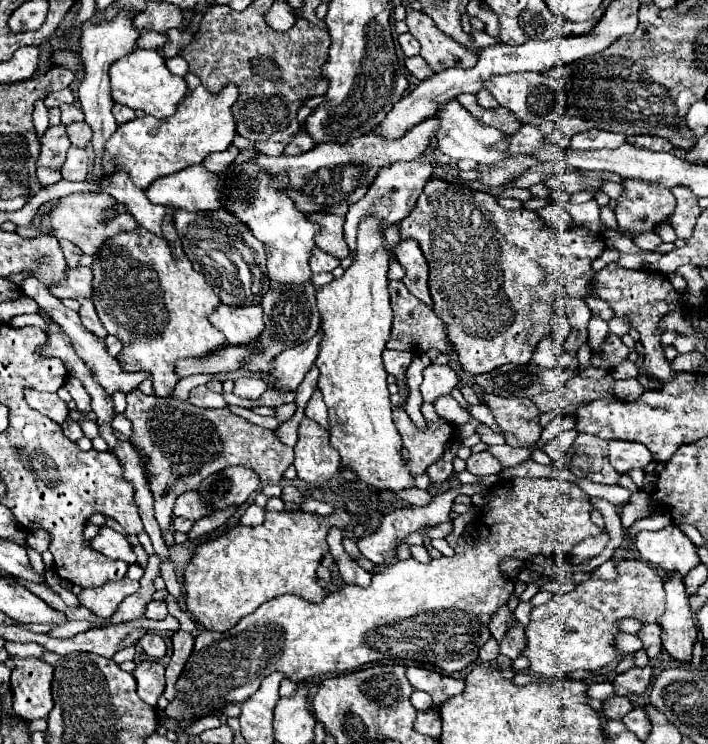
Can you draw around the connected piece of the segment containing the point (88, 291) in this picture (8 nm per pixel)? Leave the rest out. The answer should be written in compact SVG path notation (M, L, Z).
M86 266L66 268L66 282L48 286L56 298L90 298L92 296L92 270Z

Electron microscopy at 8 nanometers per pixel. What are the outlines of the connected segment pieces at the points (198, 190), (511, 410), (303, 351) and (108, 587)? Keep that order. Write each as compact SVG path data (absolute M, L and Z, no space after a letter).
M202 164L188 166L178 174L158 178L146 188L146 196L154 204L176 206L190 212L220 208L220 174L208 172Z
M484 392L482 402L492 410L496 424L502 428L506 444L530 448L540 440L540 414L530 398L502 398Z
M318 330L316 336L310 338L308 342L278 354L272 362L274 370L266 372L270 376L268 386L278 384L282 388L296 390L298 384L304 380L304 376L314 366L314 358L318 358L318 338L322 338L322 330Z
M122 578L118 582L108 582L104 586L98 588L86 588L78 594L78 600L84 608L88 608L92 614L100 616L100 618L110 618L110 614L114 614L114 610L118 608L118 604L134 594L140 588L140 584L136 580L130 578Z

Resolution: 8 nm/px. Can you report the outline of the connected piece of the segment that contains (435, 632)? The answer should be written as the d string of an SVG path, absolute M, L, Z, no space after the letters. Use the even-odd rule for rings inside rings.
M516 478L508 489L499 485L494 488L494 498L488 502L488 510L484 510L484 516L478 520L476 538L468 540L458 536L458 546L454 548L456 554L452 558L444 556L430 560L428 564L416 562L414 558L396 560L394 564L380 568L378 574L374 572L372 584L368 588L340 582L340 588L324 596L320 604L284 594L262 604L256 612L244 616L228 632L202 630L196 638L194 652L186 662L184 674L176 684L178 696L166 708L166 716L176 720L180 728L186 728L182 724L194 722L204 714L218 714L218 710L230 702L242 704L272 672L284 672L288 680L300 682L316 674L354 672L358 666L378 660L414 660L432 664L446 674L460 672L478 660L480 648L492 638L492 632L488 630L492 616L508 602L514 592L514 582L502 576L500 562L506 558L518 558L526 562L532 556L548 556L556 560L568 556L572 548L584 538L602 534L602 528L592 524L590 512L592 504L588 494L572 482L554 478Z

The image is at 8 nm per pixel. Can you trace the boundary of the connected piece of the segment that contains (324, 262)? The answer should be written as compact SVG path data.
M314 248L312 250L312 256L310 256L310 270L312 274L320 274L320 272L332 272L336 266L340 266L340 260L322 252L320 248Z

